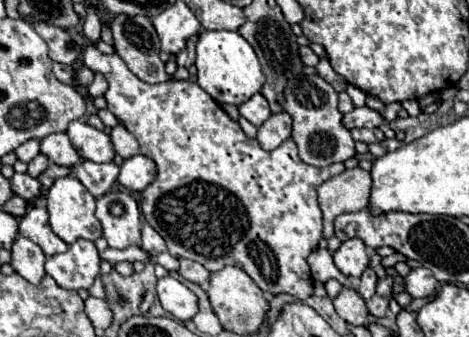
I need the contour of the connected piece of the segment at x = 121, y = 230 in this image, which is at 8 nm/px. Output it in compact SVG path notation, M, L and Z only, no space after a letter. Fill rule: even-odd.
M110 191L96 199L96 217L102 223L104 237L110 247L126 249L130 245L140 243L140 207L136 199L126 191ZM112 203L120 203L124 207L122 215L112 215Z

